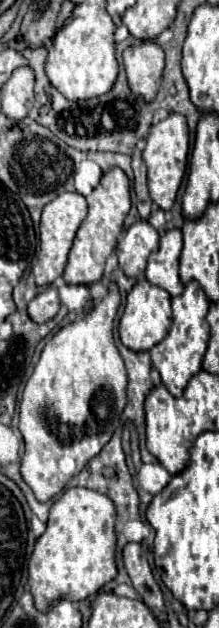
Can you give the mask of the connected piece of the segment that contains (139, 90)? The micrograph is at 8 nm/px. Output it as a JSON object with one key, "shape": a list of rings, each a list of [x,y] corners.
{"shape":[[[142,41],[124,51],[124,69],[128,85],[136,97],[150,103],[158,91],[158,79],[164,71],[164,51],[156,41]]]}

